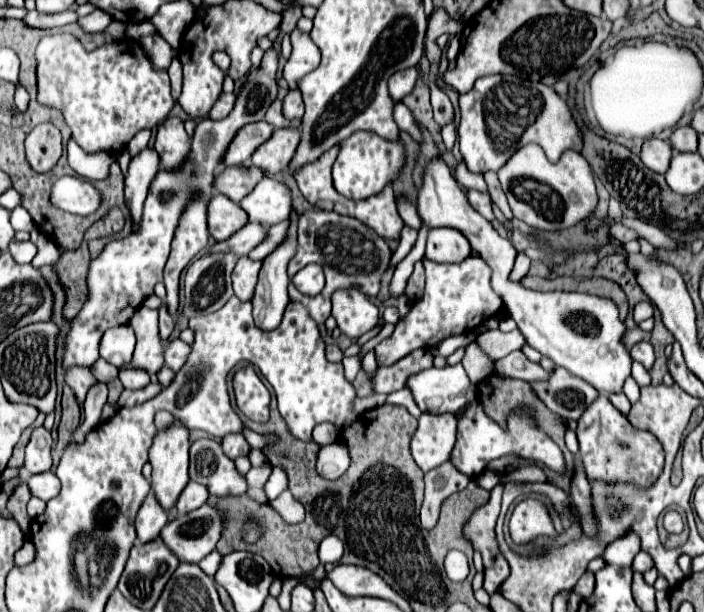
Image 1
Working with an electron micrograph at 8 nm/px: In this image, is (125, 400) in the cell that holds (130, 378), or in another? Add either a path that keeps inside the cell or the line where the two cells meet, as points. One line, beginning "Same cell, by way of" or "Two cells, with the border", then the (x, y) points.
Two cells, with the border (125, 389), (137, 390), (140, 388), (144, 388), (144, 386), (147, 386), (150, 382)

